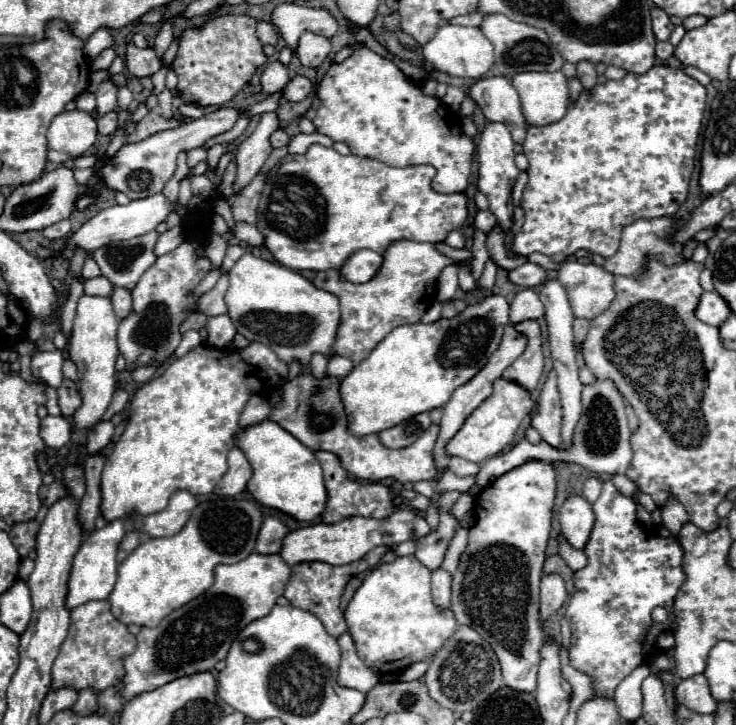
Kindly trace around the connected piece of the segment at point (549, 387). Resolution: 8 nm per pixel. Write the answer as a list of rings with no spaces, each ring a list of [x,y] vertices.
[[[551,370],[547,382],[541,388],[541,396],[537,402],[537,410],[531,416],[531,426],[541,434],[541,440],[553,448],[561,446],[561,402],[557,392],[557,376]]]

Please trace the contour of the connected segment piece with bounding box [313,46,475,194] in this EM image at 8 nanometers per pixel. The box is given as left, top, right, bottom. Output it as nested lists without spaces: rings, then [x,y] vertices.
[[[367,46],[355,50],[343,64],[335,64],[327,70],[317,86],[317,96],[321,100],[313,124],[317,132],[329,136],[333,142],[345,142],[355,156],[375,158],[381,162],[391,162],[393,166],[411,164],[431,164],[437,174],[431,182],[433,190],[439,194],[459,194],[465,192],[471,174],[471,160],[475,144],[461,130],[461,120],[451,112],[439,98],[425,96],[417,84],[413,84],[391,60],[371,52]]]

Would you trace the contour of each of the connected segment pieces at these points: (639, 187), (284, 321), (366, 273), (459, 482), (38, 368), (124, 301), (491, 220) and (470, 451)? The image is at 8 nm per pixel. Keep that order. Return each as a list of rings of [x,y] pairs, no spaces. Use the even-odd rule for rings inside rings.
[[[655,64],[649,68],[645,74],[627,74],[623,80],[607,80],[605,84],[595,84],[593,88],[581,90],[579,98],[569,104],[567,114],[553,124],[547,126],[527,126],[527,138],[523,142],[523,154],[529,158],[529,182],[525,186],[523,198],[521,198],[521,208],[525,212],[525,222],[521,226],[521,232],[511,240],[511,252],[517,256],[527,256],[531,252],[541,252],[549,256],[553,262],[563,262],[567,256],[575,254],[577,250],[587,250],[591,254],[599,254],[603,258],[611,258],[617,248],[619,248],[619,238],[625,226],[633,224],[639,218],[659,218],[659,216],[673,216],[677,208],[687,200],[687,190],[689,190],[689,180],[693,172],[693,162],[695,162],[695,144],[699,138],[701,122],[703,122],[703,112],[705,112],[705,88],[683,74],[681,68],[669,68],[665,64]]]
[[[251,252],[243,254],[229,270],[229,290],[225,294],[229,318],[239,334],[251,342],[269,346],[281,362],[301,364],[301,374],[309,374],[311,356],[333,356],[333,344],[341,322],[339,298],[327,290],[317,288],[311,280],[281,264],[255,258]]]
[[[359,250],[345,260],[345,264],[339,268],[339,274],[347,282],[367,282],[379,270],[381,262],[383,256],[379,252]]]
[[[449,468],[443,470],[443,474],[435,480],[435,492],[443,494],[443,492],[451,492],[451,490],[459,490],[459,492],[467,492],[471,486],[475,484],[473,476],[467,478],[459,478],[455,476]]]
[[[37,350],[33,360],[31,360],[31,372],[53,388],[59,388],[59,384],[63,382],[61,366],[63,366],[63,356],[59,350],[57,352]]]
[[[115,288],[111,294],[111,304],[117,318],[125,318],[131,312],[131,290]]]
[[[479,210],[475,216],[475,228],[481,232],[489,232],[495,226],[495,216],[489,210]]]
[[[495,380],[493,384],[493,394],[481,404],[477,406],[471,416],[465,420],[465,424],[461,426],[461,430],[445,444],[445,450],[449,456],[459,456],[471,462],[483,462],[495,454],[499,454],[507,444],[511,444],[515,430],[519,428],[521,420],[535,408],[529,392],[525,388],[521,388],[515,382],[509,380]]]

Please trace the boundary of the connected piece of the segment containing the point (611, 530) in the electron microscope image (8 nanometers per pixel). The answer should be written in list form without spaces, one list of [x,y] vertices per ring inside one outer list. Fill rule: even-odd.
[[[611,480],[603,482],[593,512],[597,520],[583,548],[589,564],[575,572],[577,588],[565,608],[565,618],[571,622],[569,660],[593,678],[597,696],[613,696],[617,684],[649,660],[657,636],[673,624],[673,602],[685,580],[681,570],[683,550],[673,536],[667,540],[647,536],[637,524],[635,502],[623,496]],[[657,606],[669,614],[663,624],[651,618]]]

